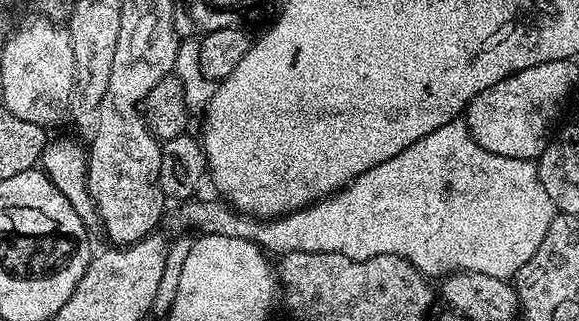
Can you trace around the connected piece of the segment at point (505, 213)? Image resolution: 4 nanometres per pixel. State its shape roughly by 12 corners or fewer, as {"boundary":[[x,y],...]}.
{"boundary":[[461,118],[277,219],[194,197],[193,233],[509,280],[554,202]]}

